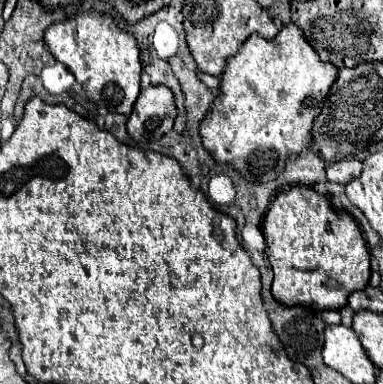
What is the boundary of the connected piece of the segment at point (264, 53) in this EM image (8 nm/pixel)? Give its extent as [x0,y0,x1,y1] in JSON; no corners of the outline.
[200,22,338,182]

